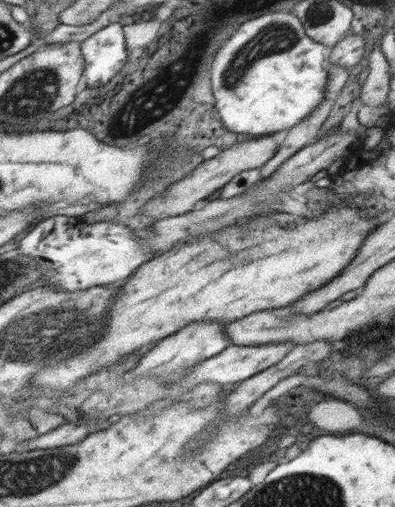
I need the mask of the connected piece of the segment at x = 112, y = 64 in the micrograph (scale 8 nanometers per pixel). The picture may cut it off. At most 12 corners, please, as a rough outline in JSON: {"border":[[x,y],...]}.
{"border":[[119,23],[82,42],[85,84],[101,86],[127,62]]}

